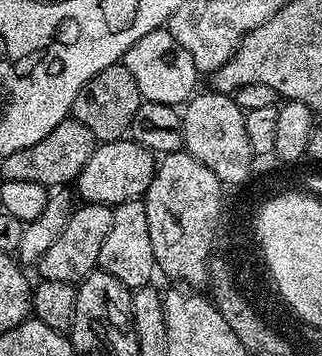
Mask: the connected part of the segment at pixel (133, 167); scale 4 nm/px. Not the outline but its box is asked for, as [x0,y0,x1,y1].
[76,137,156,208]

